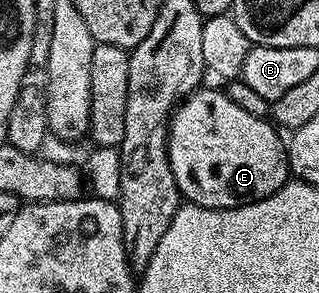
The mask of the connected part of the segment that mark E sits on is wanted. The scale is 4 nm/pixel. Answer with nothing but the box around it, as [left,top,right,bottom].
[167,89,289,210]

